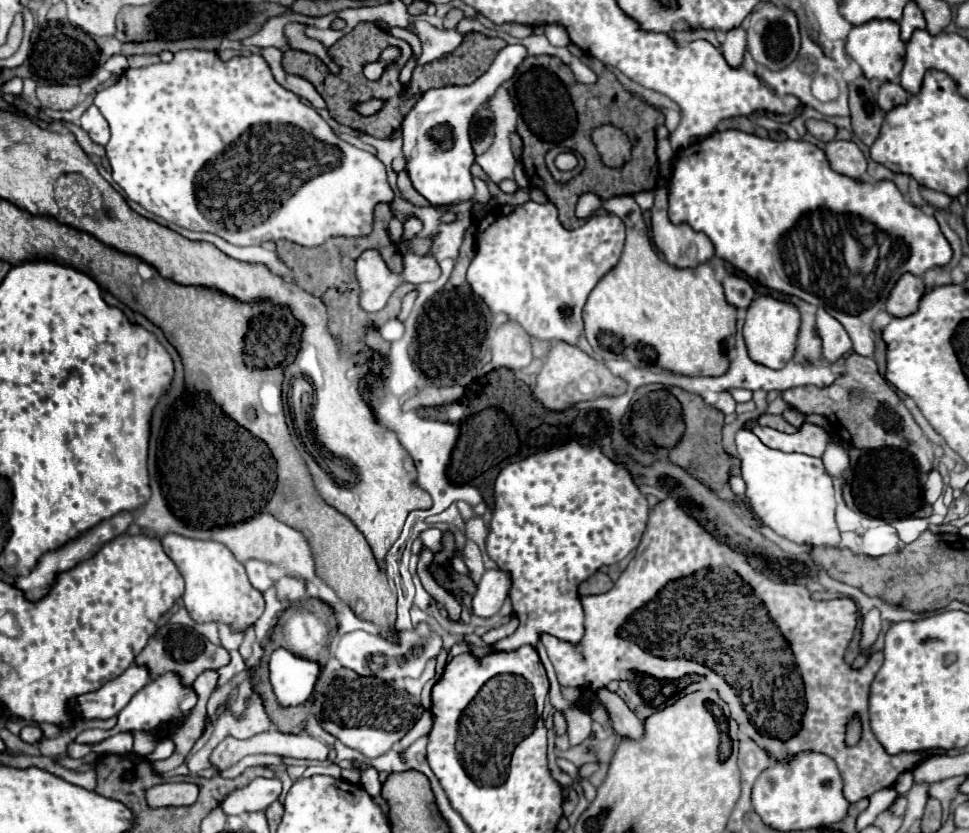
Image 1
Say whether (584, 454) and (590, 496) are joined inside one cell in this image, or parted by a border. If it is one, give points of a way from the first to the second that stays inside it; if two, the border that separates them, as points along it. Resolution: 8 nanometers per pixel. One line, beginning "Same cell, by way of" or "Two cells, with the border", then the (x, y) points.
Same cell, by way of (586, 475)

